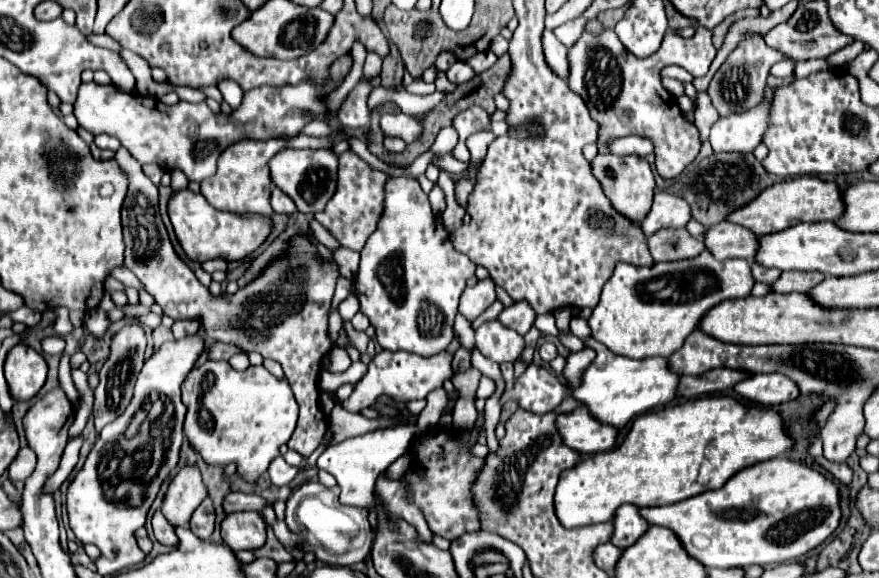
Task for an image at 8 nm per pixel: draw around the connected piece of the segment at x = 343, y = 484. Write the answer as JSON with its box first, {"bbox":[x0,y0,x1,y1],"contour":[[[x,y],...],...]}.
{"bbox":[316,424,420,526],"contour":[[[404,424],[404,426],[396,426],[396,428],[386,428],[386,430],[374,430],[356,438],[348,438],[336,446],[326,448],[316,466],[320,470],[330,472],[338,486],[340,486],[340,502],[342,504],[350,504],[350,506],[362,506],[370,510],[370,524],[376,526],[374,522],[374,482],[378,478],[378,474],[382,474],[382,470],[386,470],[398,456],[402,456],[410,444],[418,438],[420,428],[412,426],[412,424]]]}

